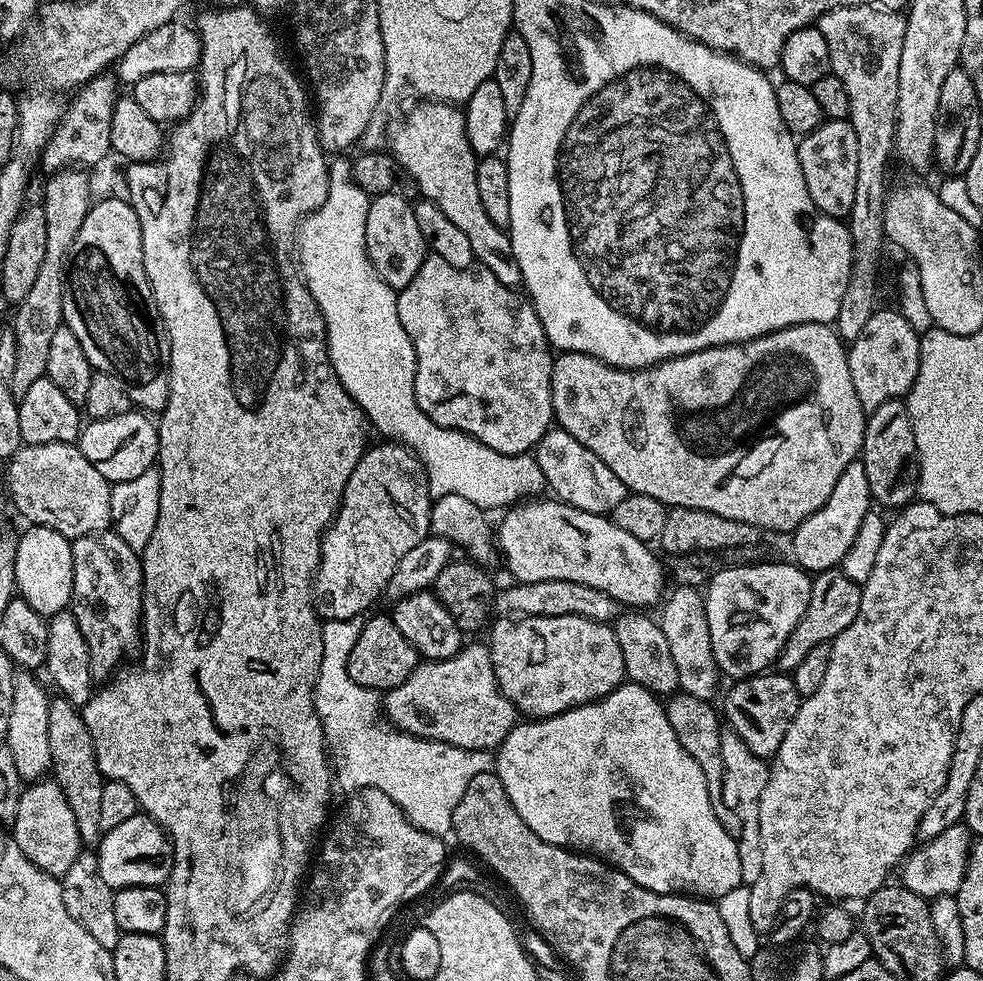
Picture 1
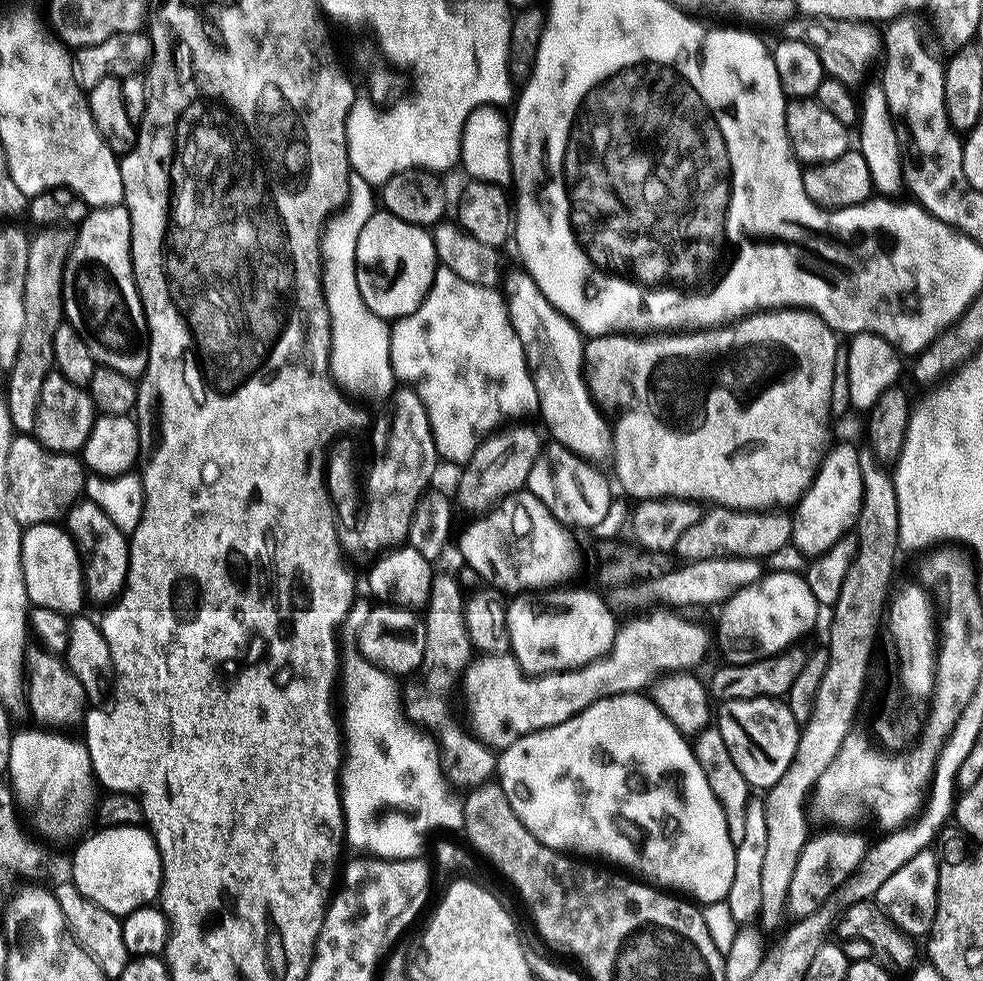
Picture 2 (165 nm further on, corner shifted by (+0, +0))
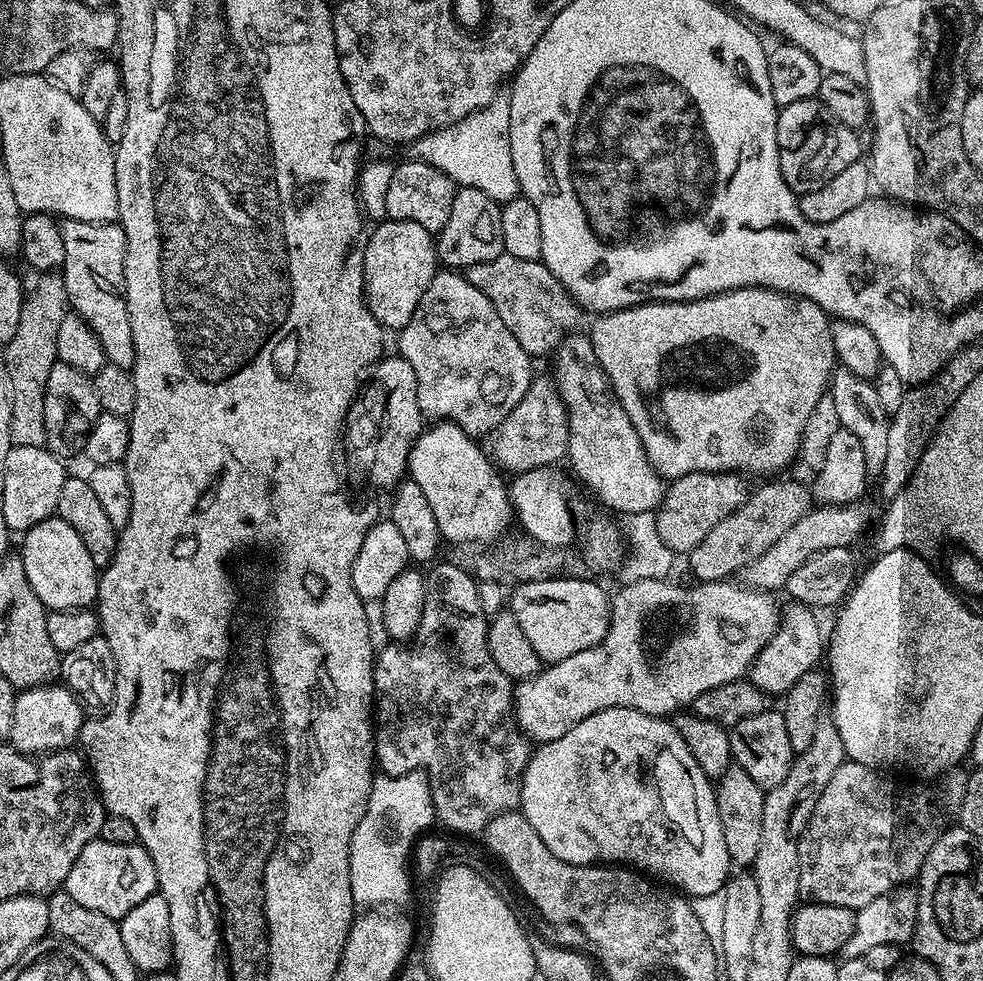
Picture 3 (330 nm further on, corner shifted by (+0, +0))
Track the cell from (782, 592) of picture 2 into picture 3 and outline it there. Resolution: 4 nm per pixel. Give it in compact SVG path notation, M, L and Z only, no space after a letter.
M792 602L789 605L783 609L774 638L770 638L750 669L750 683L772 698L783 697L802 674L821 663L826 652L826 640L823 635L820 637L820 624L816 621L817 613L806 604Z

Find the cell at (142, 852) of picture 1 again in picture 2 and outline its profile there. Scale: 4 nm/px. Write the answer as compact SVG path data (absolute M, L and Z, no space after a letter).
M144 826L101 827L99 831L85 835L75 845L70 883L78 886L86 898L98 902L102 910L110 910L110 914L121 918L139 908L155 905L160 884L164 881L164 871L160 851L151 832Z

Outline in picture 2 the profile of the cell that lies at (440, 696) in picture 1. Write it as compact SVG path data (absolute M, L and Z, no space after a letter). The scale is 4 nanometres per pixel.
M652 610L625 619L628 621L619 625L612 649L605 656L568 672L529 676L508 652L477 655L462 673L467 727L489 748L503 750L526 734L566 722L596 700L640 692L665 672L695 669L708 648L708 640L702 627L678 616L672 610Z

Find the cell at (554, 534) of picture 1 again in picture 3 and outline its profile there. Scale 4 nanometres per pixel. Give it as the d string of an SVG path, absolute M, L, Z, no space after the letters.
M436 422L425 427L410 450L407 475L422 486L434 518L438 518L440 535L452 546L470 540L496 541L514 520L509 485L499 476L489 453L476 444L456 424Z

